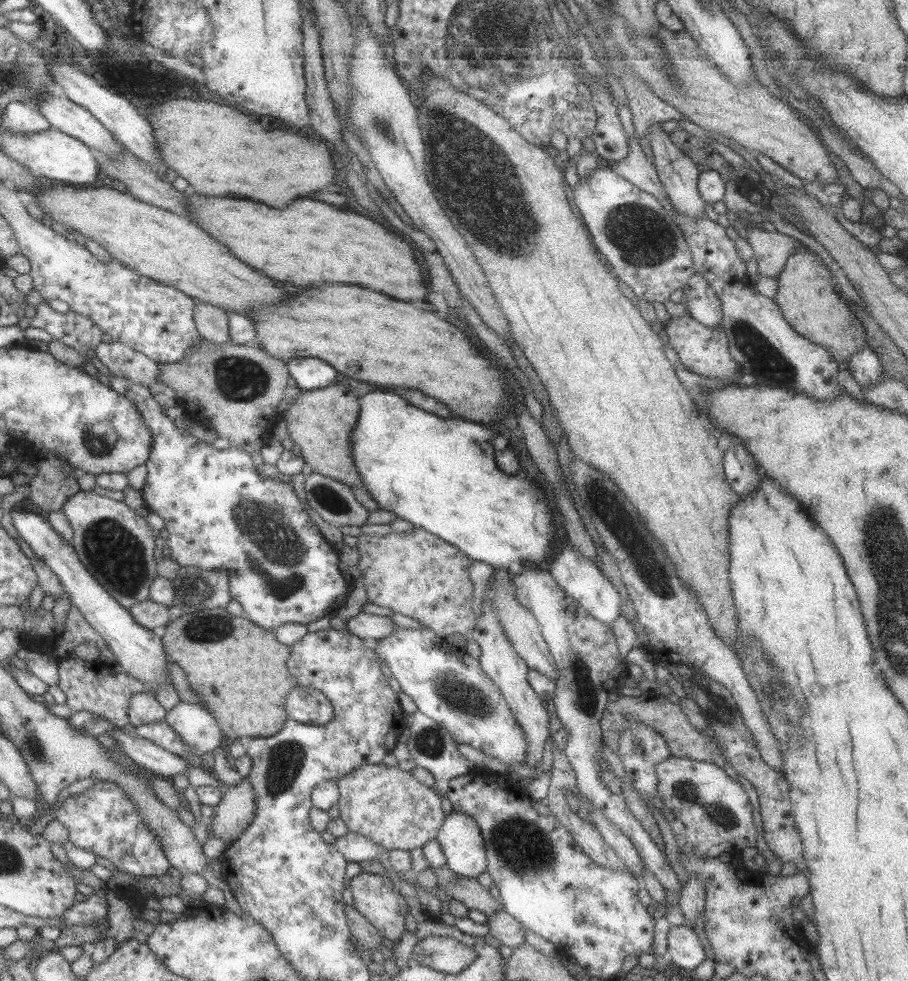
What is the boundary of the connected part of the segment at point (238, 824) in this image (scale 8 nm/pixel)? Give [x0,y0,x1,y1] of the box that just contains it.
[206,777,253,846]

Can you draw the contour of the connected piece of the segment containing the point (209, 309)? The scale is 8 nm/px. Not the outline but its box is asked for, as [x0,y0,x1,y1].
[192,299,229,343]

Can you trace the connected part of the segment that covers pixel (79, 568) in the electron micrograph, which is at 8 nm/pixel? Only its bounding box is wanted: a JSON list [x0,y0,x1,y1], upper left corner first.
[11,510,169,691]

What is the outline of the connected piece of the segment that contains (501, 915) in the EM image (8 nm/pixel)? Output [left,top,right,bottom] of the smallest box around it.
[484,910,525,949]

